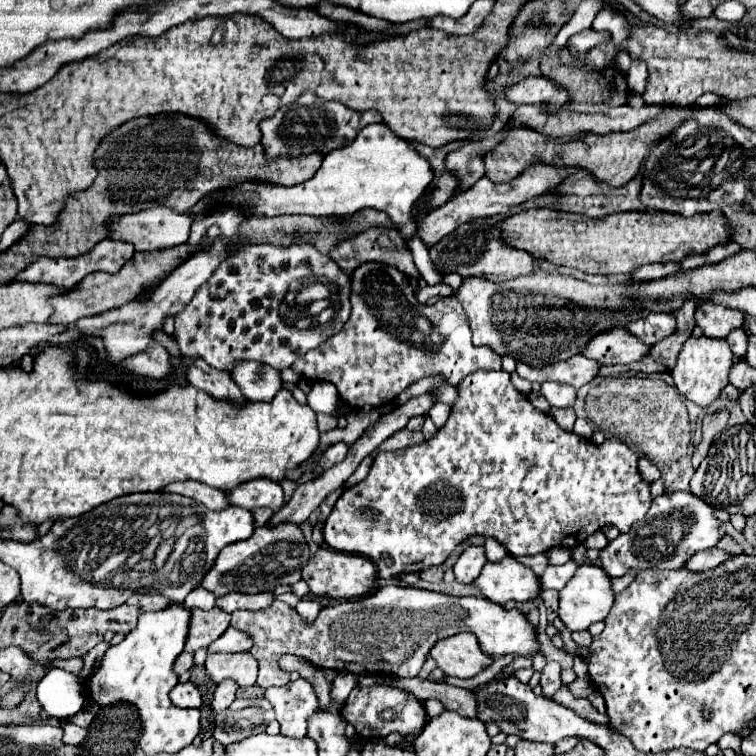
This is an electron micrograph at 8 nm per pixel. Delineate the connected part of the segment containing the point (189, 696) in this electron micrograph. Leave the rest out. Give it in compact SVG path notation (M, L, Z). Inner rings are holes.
M193 682L175 684L173 690L169 692L169 698L177 708L199 708L201 702L203 702L201 694L199 694L199 690L195 688Z

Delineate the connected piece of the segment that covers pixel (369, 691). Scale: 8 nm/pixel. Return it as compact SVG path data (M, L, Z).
M355 686L341 708L341 716L353 724L357 734L363 738L385 738L393 732L409 736L419 732L427 722L423 704L413 694L393 686Z

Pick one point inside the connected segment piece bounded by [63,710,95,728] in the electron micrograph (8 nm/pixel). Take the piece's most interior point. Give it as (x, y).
(83, 718)

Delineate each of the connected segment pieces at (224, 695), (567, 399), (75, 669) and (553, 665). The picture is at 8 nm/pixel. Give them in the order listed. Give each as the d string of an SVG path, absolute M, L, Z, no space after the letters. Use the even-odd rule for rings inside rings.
M223 680L219 686L217 686L217 690L215 690L215 694L213 694L213 702L211 702L211 706L213 706L213 710L215 712L219 712L219 710L227 710L229 706L231 706L231 702L237 698L235 694L237 694L237 682L235 680Z
M543 382L541 384L541 394L555 408L573 406L573 402L577 398L577 392L575 392L573 386L563 386L559 382Z
M69 658L69 660L55 660L55 662L53 662L53 666L57 666L57 668L65 668L65 670L69 670L71 674L79 676L79 674L81 674L81 666L83 666L83 658Z
M547 662L547 666L541 670L541 688L547 698L551 698L559 688L561 682L561 664L559 662Z

